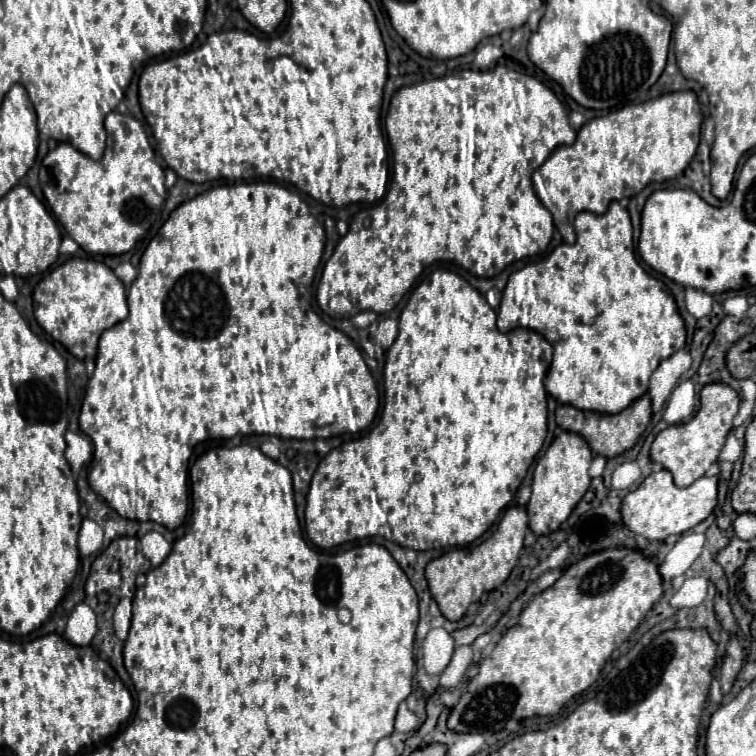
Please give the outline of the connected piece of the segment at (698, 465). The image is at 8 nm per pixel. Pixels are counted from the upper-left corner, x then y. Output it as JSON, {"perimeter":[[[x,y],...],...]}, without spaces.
{"perimeter":[[[711,383],[705,385],[703,391],[699,393],[699,411],[681,425],[675,425],[675,429],[663,429],[657,433],[657,437],[651,443],[649,457],[653,463],[661,465],[673,475],[673,481],[677,487],[689,487],[695,479],[703,477],[719,457],[723,443],[731,431],[733,417],[739,411],[739,397],[737,393],[723,383]]]}

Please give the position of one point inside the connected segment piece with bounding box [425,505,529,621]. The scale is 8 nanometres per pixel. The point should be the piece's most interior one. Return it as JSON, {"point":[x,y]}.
{"point":[459,577]}

